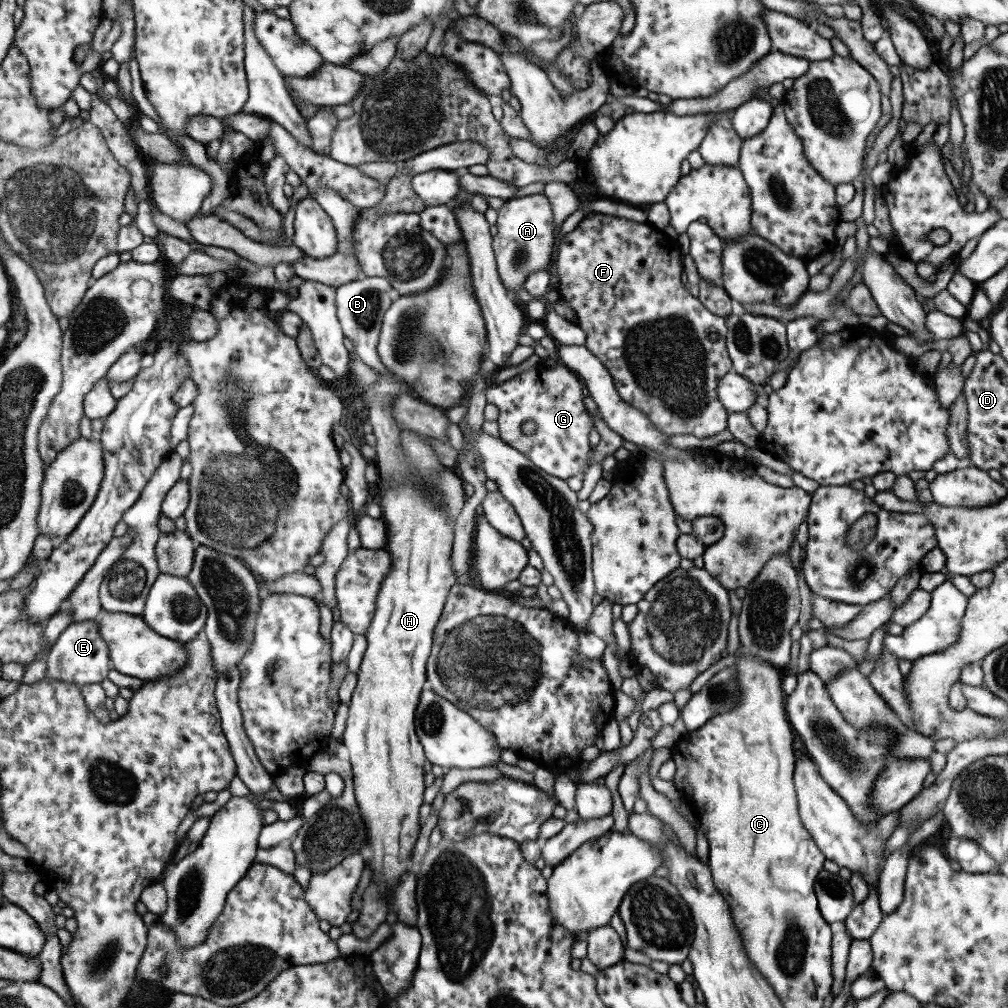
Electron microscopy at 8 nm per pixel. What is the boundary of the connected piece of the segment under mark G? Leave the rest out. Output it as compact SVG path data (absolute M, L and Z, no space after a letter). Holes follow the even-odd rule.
M539 364L535 369L521 371L485 392L486 403L499 410L495 422L498 439L523 454L539 470L564 481L585 472L589 465L591 448L587 434L593 429L593 422L583 407L584 396L582 383L561 364L553 369ZM529 421L534 424L535 433L525 435L521 432L521 425Z

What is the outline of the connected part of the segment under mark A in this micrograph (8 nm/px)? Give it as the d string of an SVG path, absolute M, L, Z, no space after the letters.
M543 193L532 194L517 198L506 199L496 211L495 228L497 233L492 237L491 250L495 261L495 270L501 284L514 301L517 301L518 292L522 289L523 281L534 270L547 270L550 265L551 252L553 252L554 232L553 213L551 203Z

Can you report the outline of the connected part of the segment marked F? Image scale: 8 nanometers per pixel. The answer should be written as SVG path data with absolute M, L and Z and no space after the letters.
M586 212L556 247L558 296L575 311L576 325L585 333L584 347L607 368L621 400L643 413L666 436L693 434L705 439L725 431L728 413L719 404L715 387L732 368L725 348L726 326L724 317L709 312L681 284L685 244L650 224Z

